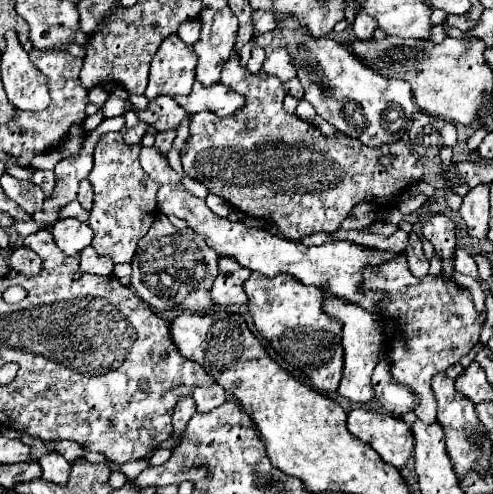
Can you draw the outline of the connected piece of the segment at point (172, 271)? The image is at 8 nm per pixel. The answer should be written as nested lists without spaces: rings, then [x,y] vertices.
[[[159,215],[147,235],[139,241],[135,261],[131,261],[131,287],[159,315],[177,313],[211,313],[215,307],[211,299],[211,285],[217,277],[217,255],[207,249],[203,237],[193,229],[175,229],[165,215]]]

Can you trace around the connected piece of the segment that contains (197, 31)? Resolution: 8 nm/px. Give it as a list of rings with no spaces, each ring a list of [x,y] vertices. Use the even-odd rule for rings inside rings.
[[[199,19],[183,23],[183,25],[179,27],[177,33],[179,33],[179,37],[181,37],[187,45],[193,45],[193,43],[199,41],[199,37],[201,37],[201,25],[199,25]]]

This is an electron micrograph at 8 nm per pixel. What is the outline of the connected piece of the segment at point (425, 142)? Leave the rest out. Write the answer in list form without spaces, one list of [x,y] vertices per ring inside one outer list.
[[[423,111],[413,115],[413,123],[409,129],[409,143],[419,157],[437,157],[441,147],[455,145],[455,141],[457,131],[453,123],[431,117]]]

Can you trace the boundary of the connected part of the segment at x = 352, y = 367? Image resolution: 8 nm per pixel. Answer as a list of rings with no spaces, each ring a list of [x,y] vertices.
[[[325,285],[319,287],[323,293],[323,311],[337,319],[343,329],[341,329],[341,345],[343,345],[343,377],[339,383],[339,393],[351,401],[359,401],[365,403],[369,399],[373,399],[373,389],[371,389],[371,373],[375,369],[375,365],[379,363],[381,355],[383,355],[383,329],[379,323],[379,317],[369,313],[367,309],[363,309],[357,303],[347,303],[345,299],[333,295]]]

